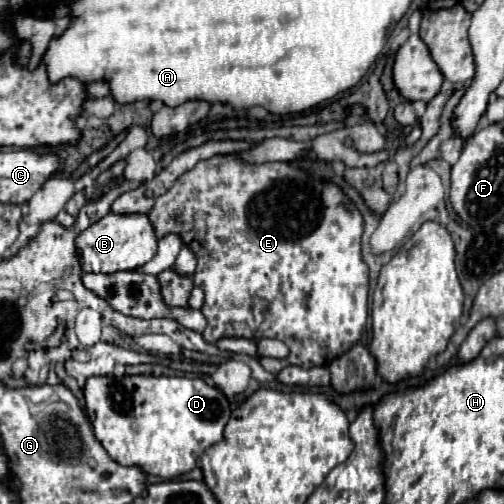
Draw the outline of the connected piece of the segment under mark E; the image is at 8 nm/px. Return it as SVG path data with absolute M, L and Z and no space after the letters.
M228 154L228 156L214 156L210 160L202 160L192 170L182 174L174 182L174 186L156 200L156 204L150 212L150 220L154 224L158 238L174 232L182 238L182 242L198 258L196 274L192 276L192 280L194 280L194 286L204 290L204 306L200 308L208 320L208 326L202 332L204 340L210 344L214 344L220 338L246 338L252 342L258 342L260 338L282 340L290 348L288 358L282 360L280 366L264 366L268 372L278 374L280 368L286 368L286 366L302 366L302 368L328 366L334 358L342 356L346 350L350 350L362 338L366 318L368 318L368 266L362 260L362 244L360 244L364 226L362 226L362 216L358 212L352 212L348 206L350 204L338 186L320 182L320 180L312 178L310 174L306 174L306 170L302 170L290 162L246 164L246 162L238 160L234 154Z

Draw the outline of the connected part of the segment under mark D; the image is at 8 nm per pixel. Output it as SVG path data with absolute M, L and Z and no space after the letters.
M94 376L88 378L84 396L86 414L90 416L94 436L100 440L108 456L122 466L138 466L142 468L142 472L166 480L172 480L196 468L196 460L202 456L202 452L222 440L222 428L232 414L228 398L218 388L206 384L202 378L186 376L124 376L120 380L112 380L112 376Z

